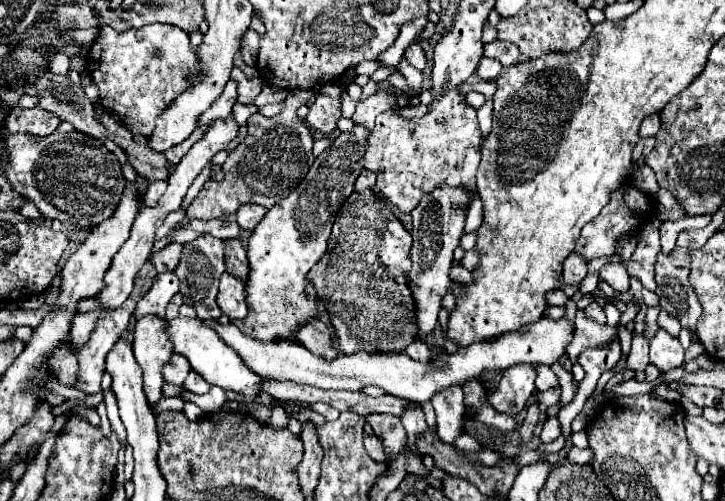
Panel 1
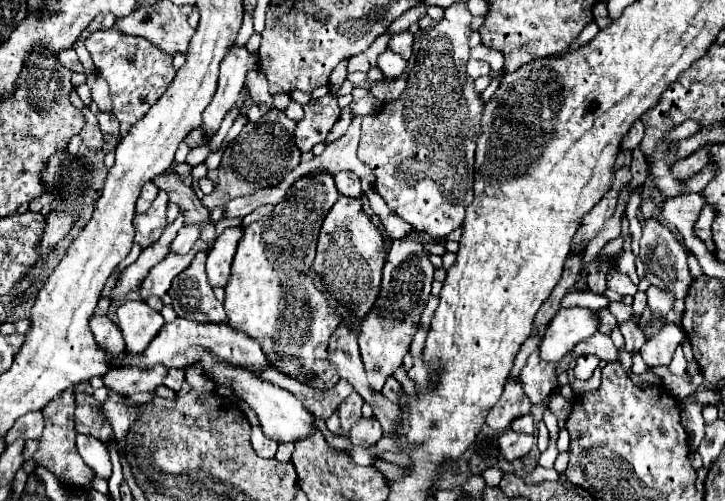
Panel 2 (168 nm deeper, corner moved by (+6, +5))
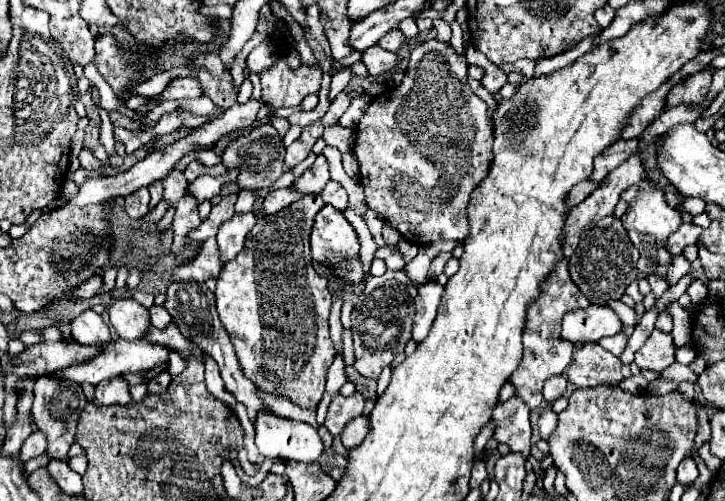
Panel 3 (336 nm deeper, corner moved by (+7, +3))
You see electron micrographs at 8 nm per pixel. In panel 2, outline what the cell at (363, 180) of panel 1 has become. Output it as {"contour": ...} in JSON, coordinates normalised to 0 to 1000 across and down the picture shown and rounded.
{"contour":[[[483,341],[463,345],[461,365],[463,365],[463,377],[469,389],[477,389],[477,393],[497,393],[499,389],[497,357],[491,345],[483,345]]]}

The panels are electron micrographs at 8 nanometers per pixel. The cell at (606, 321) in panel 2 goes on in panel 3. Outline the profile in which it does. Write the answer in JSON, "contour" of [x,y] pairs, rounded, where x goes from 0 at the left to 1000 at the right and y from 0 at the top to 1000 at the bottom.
{"contour":[[[851,665],[851,669],[846,669],[846,673],[834,673],[834,677],[829,677],[826,681],[837,701],[843,701],[846,709],[857,709],[859,705],[859,697],[862,697],[862,689],[865,689],[865,669],[862,665]]]}

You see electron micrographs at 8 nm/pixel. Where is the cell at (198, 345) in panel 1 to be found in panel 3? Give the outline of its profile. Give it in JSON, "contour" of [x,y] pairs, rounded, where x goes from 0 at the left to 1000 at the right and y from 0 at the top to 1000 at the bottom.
{"contour":[[[354,820],[352,884],[354,884],[357,904],[363,912],[368,912],[368,916],[390,912],[390,916],[404,916],[404,920],[415,920],[415,924],[437,920],[443,900],[448,896],[434,852],[429,852],[426,844],[415,844],[415,840],[385,832],[385,828],[374,824],[374,820]]]}

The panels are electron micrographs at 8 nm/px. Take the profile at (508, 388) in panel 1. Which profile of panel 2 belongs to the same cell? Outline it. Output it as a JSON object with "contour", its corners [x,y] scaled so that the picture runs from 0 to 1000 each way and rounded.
{"contour":[[[701,756],[695,784],[690,792],[690,800],[676,816],[673,832],[670,832],[670,848],[681,860],[695,860],[703,852],[703,844],[714,832],[723,832],[731,824],[731,796],[720,784],[717,764]]]}

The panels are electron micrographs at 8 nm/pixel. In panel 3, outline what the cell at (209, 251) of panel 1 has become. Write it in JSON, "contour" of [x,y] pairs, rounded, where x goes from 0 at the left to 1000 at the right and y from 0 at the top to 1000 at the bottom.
{"contour":[[[258,561],[258,565],[250,565],[247,573],[241,569],[241,581],[230,581],[230,601],[228,601],[228,613],[230,621],[236,625],[239,641],[247,649],[250,665],[255,673],[261,673],[269,689],[274,689],[280,701],[286,701],[302,729],[305,737],[305,752],[308,752],[308,764],[310,772],[327,792],[327,800],[338,804],[341,808],[341,824],[346,832],[346,840],[352,840],[352,824],[357,816],[371,816],[360,804],[357,788],[354,788],[354,772],[349,772],[349,760],[343,760],[335,741],[332,741],[332,729],[327,725],[327,709],[321,701],[321,689],[316,681],[316,669],[299,629],[299,617],[297,617],[297,589],[283,573],[283,565],[277,561]]]}

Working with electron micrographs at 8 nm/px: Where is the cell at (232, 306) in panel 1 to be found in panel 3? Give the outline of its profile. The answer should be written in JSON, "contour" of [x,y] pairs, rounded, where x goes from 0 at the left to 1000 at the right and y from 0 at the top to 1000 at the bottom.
{"contour":[[[338,425],[338,429],[327,429],[308,445],[302,453],[302,465],[299,465],[299,485],[302,485],[302,509],[305,509],[305,525],[310,529],[313,521],[324,517],[332,497],[335,497],[335,485],[338,485],[338,473],[341,465],[349,457],[352,449],[352,429],[349,425]]]}

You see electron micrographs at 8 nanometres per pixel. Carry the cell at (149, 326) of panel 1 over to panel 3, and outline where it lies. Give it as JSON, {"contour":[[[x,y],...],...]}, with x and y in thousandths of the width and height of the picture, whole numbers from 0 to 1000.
{"contour":[[[164,597],[150,613],[150,633],[153,649],[164,665],[164,673],[175,681],[197,681],[208,641],[206,641],[206,621],[189,605],[186,597]]]}

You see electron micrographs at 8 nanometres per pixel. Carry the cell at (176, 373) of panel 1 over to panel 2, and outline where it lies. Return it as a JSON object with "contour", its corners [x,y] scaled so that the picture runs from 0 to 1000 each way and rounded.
{"contour":[[[215,729],[212,737],[201,737],[201,741],[190,733],[177,733],[177,737],[157,737],[146,745],[141,760],[149,780],[179,792],[185,784],[212,780],[218,768],[223,768],[229,745],[232,737],[226,729]]]}

